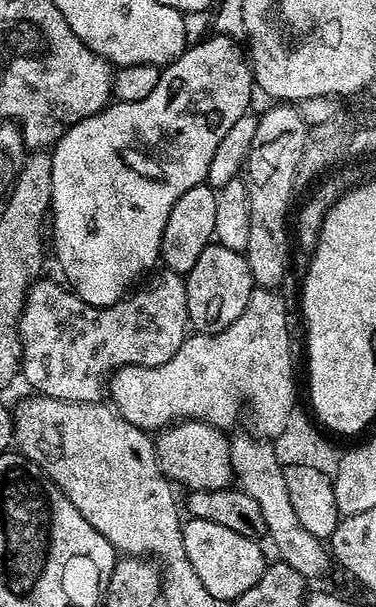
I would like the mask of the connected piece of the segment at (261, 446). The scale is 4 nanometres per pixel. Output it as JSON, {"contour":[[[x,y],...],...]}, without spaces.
{"contour":[[[242,433],[239,437],[236,435],[230,437],[235,482],[248,495],[252,495],[252,499],[256,499],[264,515],[265,532],[270,532],[281,561],[288,563],[288,567],[300,571],[300,575],[307,579],[324,576],[330,569],[330,561],[332,565],[331,554],[319,537],[312,535],[312,531],[304,531],[304,527],[300,527],[300,519],[296,519],[296,511],[292,511],[292,503],[288,499],[286,471],[277,461],[273,444],[269,440],[259,439],[247,433]]]}

